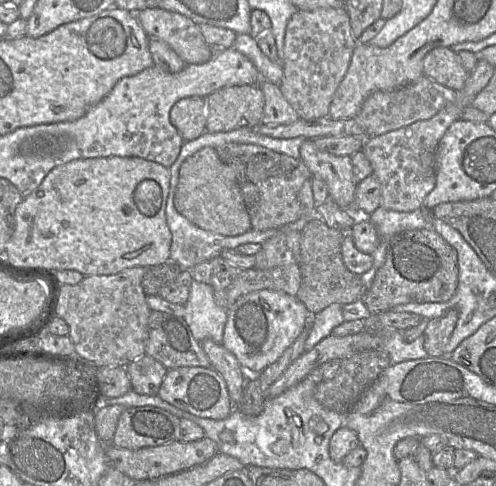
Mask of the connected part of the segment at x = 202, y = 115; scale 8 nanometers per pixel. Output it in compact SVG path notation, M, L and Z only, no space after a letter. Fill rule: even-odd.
M189 97L179 100L170 111L170 121L184 141L192 141L206 131L206 99Z

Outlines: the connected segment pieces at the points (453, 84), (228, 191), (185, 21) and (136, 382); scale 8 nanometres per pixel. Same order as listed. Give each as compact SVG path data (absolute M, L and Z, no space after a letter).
M437 47L423 58L423 74L445 87L459 91L465 86L470 72L450 47Z
M213 147L202 148L181 164L174 204L191 223L213 233L237 236L252 228L235 170L220 159Z
M155 7L137 12L136 17L149 38L167 44L186 65L204 64L216 53L216 49L205 41L199 26L184 15Z
M143 355L126 367L132 390L142 395L157 395L167 368L156 359Z

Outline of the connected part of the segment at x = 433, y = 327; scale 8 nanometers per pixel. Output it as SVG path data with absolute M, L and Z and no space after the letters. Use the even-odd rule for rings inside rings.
M456 309L448 310L444 315L427 320L423 333L424 348L430 357L442 357L457 324L459 313Z

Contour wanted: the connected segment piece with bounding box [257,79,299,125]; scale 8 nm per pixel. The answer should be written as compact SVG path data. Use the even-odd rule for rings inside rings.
M261 79L257 85L262 90L265 99L262 124L286 125L299 119L298 114L284 98L277 85L264 79Z

